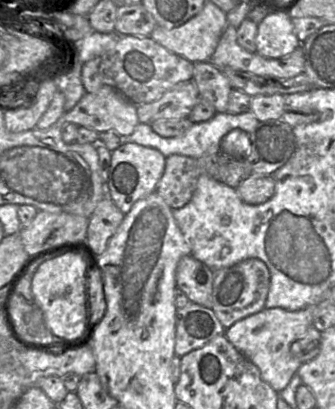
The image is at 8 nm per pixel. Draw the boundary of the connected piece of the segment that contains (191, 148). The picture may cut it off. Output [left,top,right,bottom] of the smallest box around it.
[122,112,259,158]

